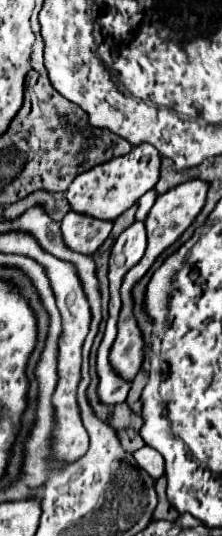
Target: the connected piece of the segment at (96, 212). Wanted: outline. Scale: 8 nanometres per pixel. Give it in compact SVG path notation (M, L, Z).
M134 145L128 155L96 165L78 175L66 191L70 207L78 213L86 213L98 219L116 219L128 207L132 207L148 189L152 189L160 175L160 153L154 145Z

